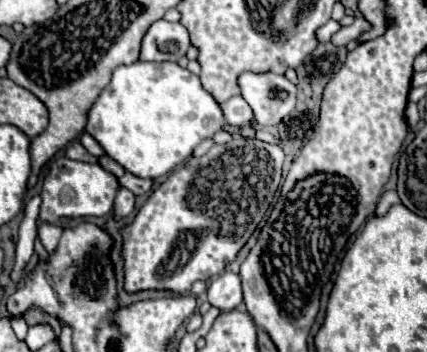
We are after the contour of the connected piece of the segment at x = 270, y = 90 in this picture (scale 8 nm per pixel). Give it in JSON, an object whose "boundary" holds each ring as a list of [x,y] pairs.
{"boundary":[[[239,74],[241,96],[251,106],[257,124],[275,126],[295,106],[295,84],[281,74]]]}

